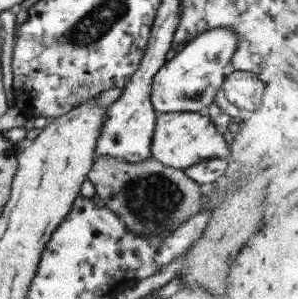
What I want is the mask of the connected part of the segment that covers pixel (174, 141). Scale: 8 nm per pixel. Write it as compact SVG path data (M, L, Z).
M178 111L178 113L158 114L155 117L150 154L156 162L165 167L186 170L188 167L206 159L228 160L228 138L216 130L208 116L198 112Z

